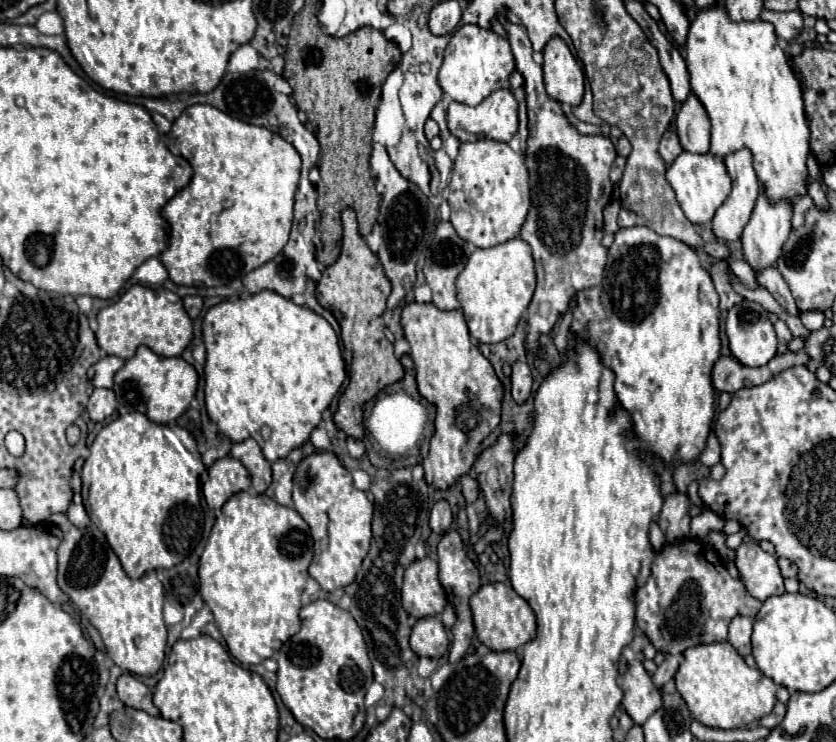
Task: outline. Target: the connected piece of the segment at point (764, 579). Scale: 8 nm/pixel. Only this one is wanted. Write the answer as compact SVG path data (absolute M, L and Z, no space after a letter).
M743 542L737 548L735 566L741 574L741 582L753 598L767 600L769 596L781 596L785 592L777 558L763 552L757 542Z

